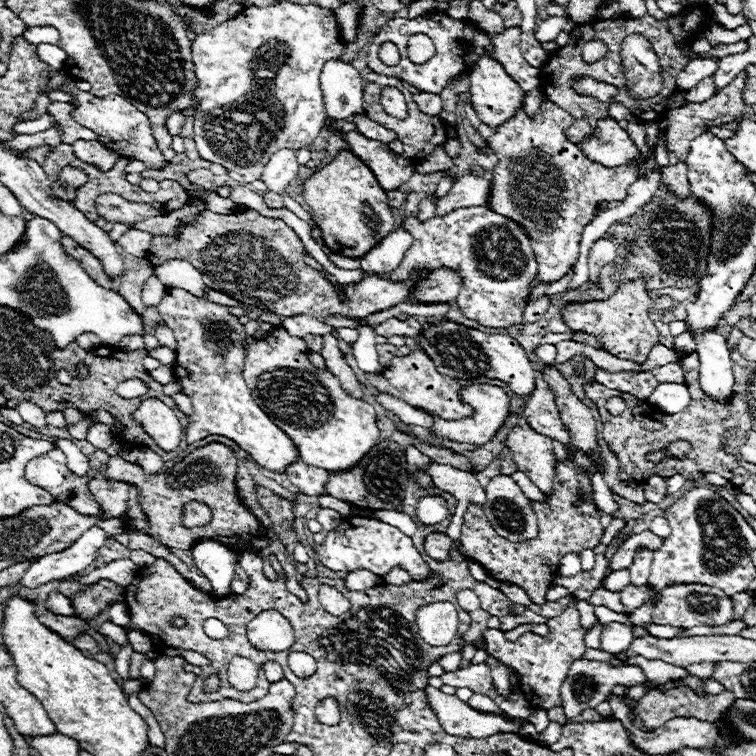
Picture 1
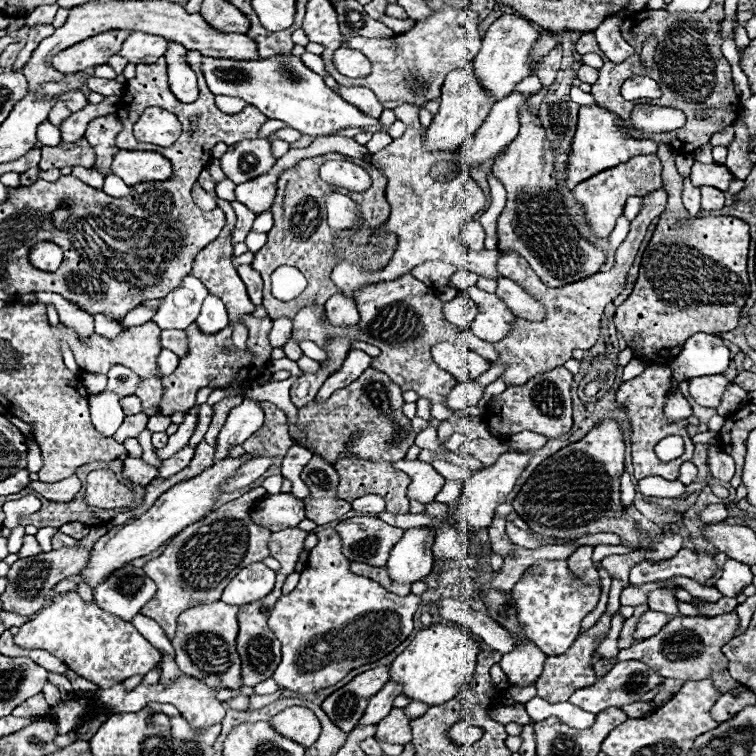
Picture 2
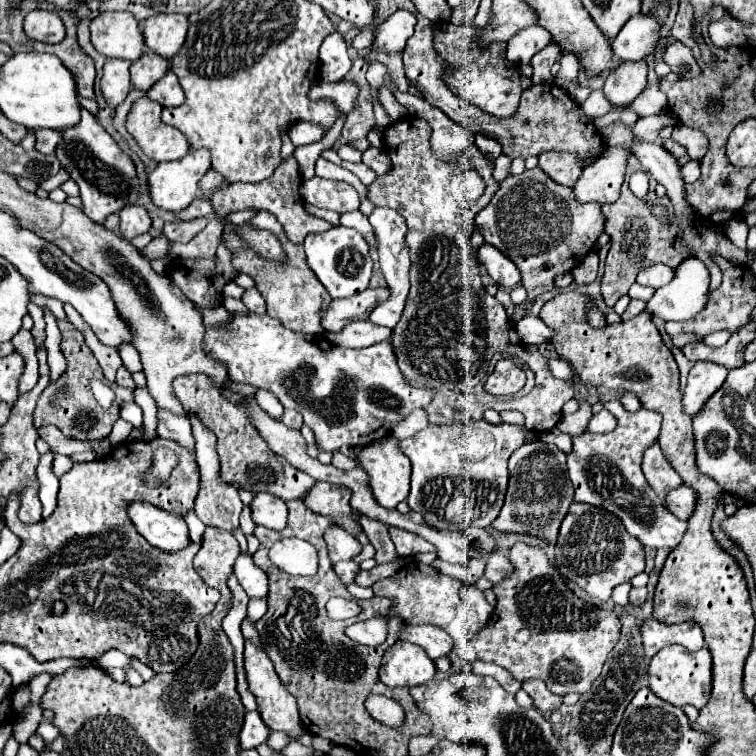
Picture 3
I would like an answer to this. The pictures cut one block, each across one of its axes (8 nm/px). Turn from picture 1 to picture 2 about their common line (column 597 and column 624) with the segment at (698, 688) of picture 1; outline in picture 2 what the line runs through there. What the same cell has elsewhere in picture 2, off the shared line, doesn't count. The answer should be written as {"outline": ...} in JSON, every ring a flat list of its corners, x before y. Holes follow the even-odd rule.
{"outline":[[618,662,618,664,614,664,614,668,612,668,606,676,598,678,592,686,586,686,586,688,576,690,576,692,570,696,568,702,572,702,574,706,578,706,578,708,582,708,582,710,586,710,586,712,598,714,600,710,606,710,606,708,610,708,610,706,620,708,620,706,638,702,646,692,650,692,650,690,652,690,656,684,660,684,660,682,662,682,662,678,660,678,652,668,644,666,642,662]]}

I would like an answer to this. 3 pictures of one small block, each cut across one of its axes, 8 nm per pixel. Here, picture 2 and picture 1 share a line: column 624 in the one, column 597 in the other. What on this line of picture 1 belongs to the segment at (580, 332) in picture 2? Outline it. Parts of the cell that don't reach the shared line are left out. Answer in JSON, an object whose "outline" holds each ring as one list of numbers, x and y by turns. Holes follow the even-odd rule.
{"outline":[[598,238,592,248,590,248,590,258,588,258,588,268,590,268,590,280,596,284,598,282,598,270,608,264,610,258,618,256,618,248,614,242,608,238]]}

